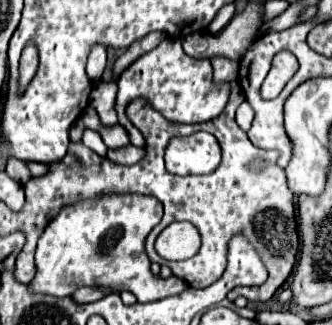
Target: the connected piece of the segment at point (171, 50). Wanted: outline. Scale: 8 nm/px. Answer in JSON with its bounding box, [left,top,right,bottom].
[116,37,230,145]

